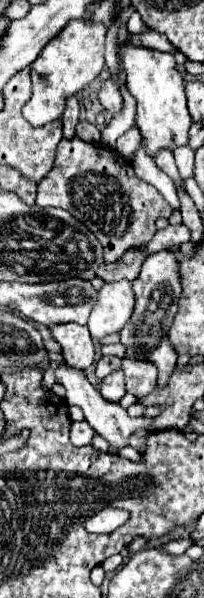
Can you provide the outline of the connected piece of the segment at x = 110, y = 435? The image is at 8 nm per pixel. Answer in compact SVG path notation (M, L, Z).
M58 367L58 369L56 369L56 381L66 387L66 403L68 403L68 405L78 405L78 407L84 411L86 421L90 423L90 427L92 427L98 435L102 435L102 437L108 441L110 451L112 451L114 455L118 455L118 451L128 445L128 439L130 439L130 435L132 435L134 431L144 429L144 427L148 427L148 425L154 421L154 419L146 419L146 417L138 417L138 419L128 417L126 409L120 407L120 403L110 403L110 401L102 399L102 395L98 393L98 389L94 389L94 387L88 383L86 375L84 375L82 371L74 369L74 367Z

